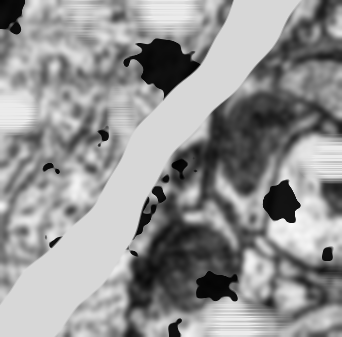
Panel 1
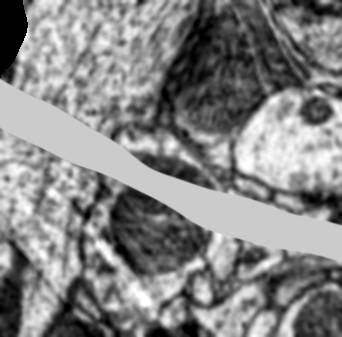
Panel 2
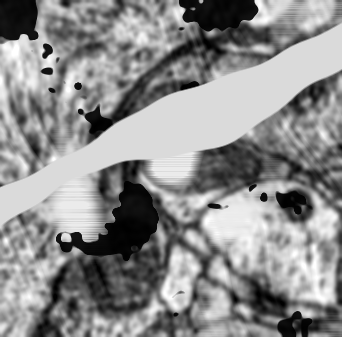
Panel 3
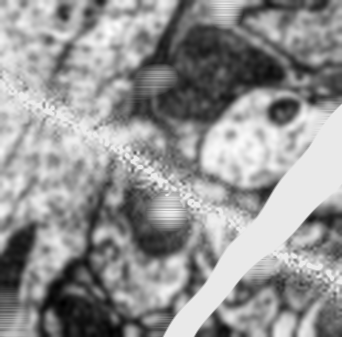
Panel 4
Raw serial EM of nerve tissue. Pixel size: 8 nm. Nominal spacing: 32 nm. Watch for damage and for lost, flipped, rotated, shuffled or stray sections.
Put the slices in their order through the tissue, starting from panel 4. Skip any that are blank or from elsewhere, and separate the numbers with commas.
4, 2, 3, 1

